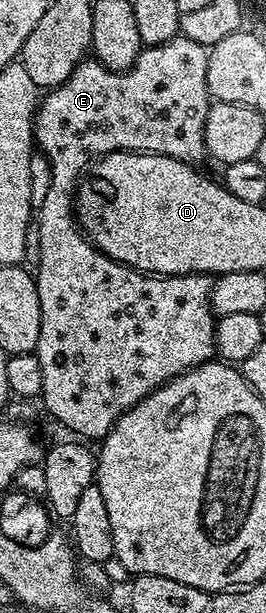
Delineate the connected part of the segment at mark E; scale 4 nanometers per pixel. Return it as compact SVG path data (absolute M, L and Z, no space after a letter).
M177 36L165 44L148 46L140 50L137 60L127 70L110 70L102 66L97 60L84 60L78 68L57 87L48 89L42 95L35 112L33 123L33 142L38 153L47 158L49 168L52 170L52 183L49 192L42 201L41 208L33 218L33 234L39 237L39 270L34 271L37 284L37 296L41 300L41 336L39 337L39 349L37 351L41 360L41 384L43 392L41 403L64 426L72 430L72 435L83 440L95 438L101 440L113 428L113 424L131 406L135 406L142 398L151 394L159 386L163 386L170 378L176 378L186 370L201 365L202 362L212 361L215 354L215 323L216 315L211 308L211 284L212 279L205 274L168 274L156 276L145 274L142 270L134 270L132 266L123 266L117 260L105 256L93 243L87 241L86 234L79 228L73 213L75 209L75 187L79 185L80 178L92 165L93 160L105 154L112 154L118 150L140 150L142 154L164 154L173 156L182 162L199 164L202 158L208 157L205 144L205 116L209 105L207 92L207 55L208 47L197 44L188 38Z

